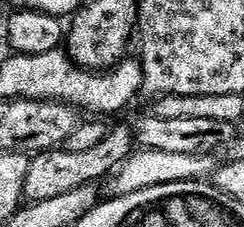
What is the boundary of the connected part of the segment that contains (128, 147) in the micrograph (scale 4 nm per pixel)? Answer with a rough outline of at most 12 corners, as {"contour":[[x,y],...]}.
{"contour":[[113,126],[81,155],[33,154],[28,203],[47,201],[119,171],[134,154],[131,126]]}

